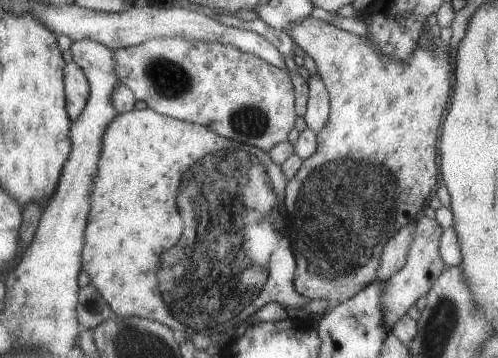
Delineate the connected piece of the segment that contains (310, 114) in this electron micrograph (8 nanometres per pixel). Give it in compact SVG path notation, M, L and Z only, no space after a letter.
M310 76L308 89L307 110L304 121L313 132L317 133L329 120L330 96L323 80L319 77Z

